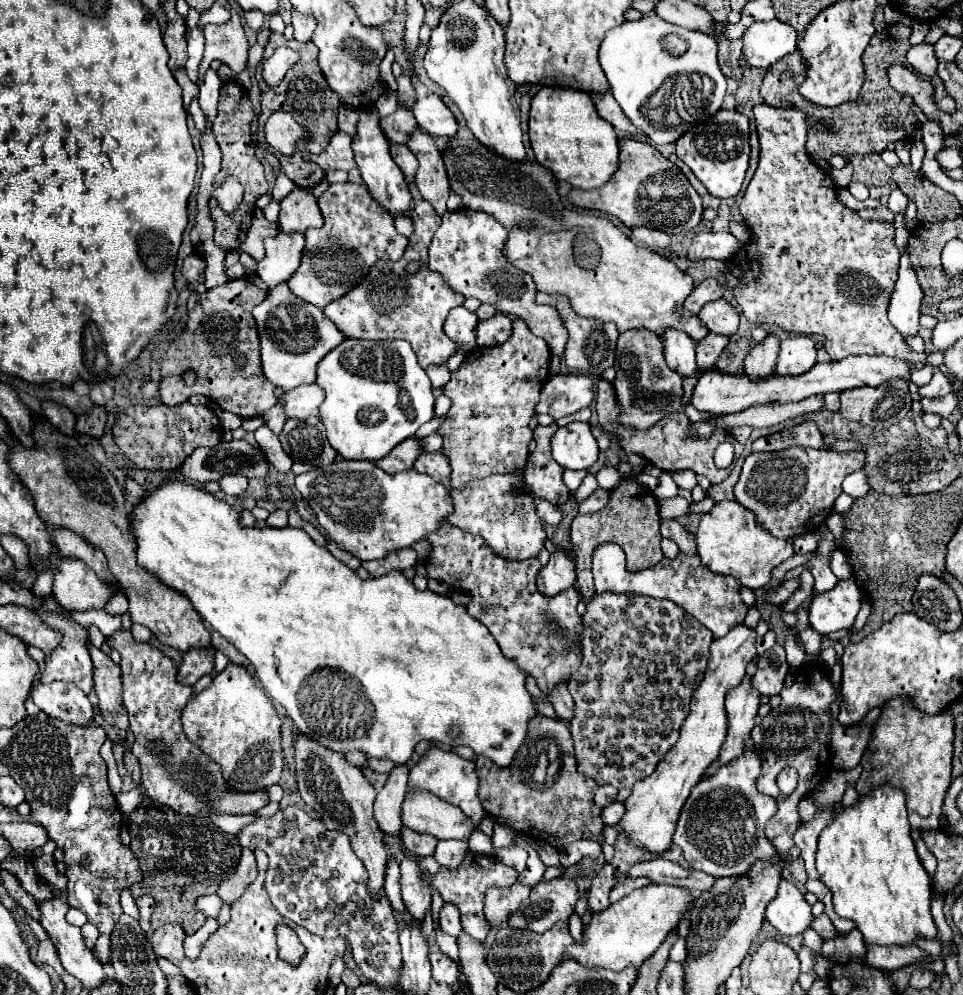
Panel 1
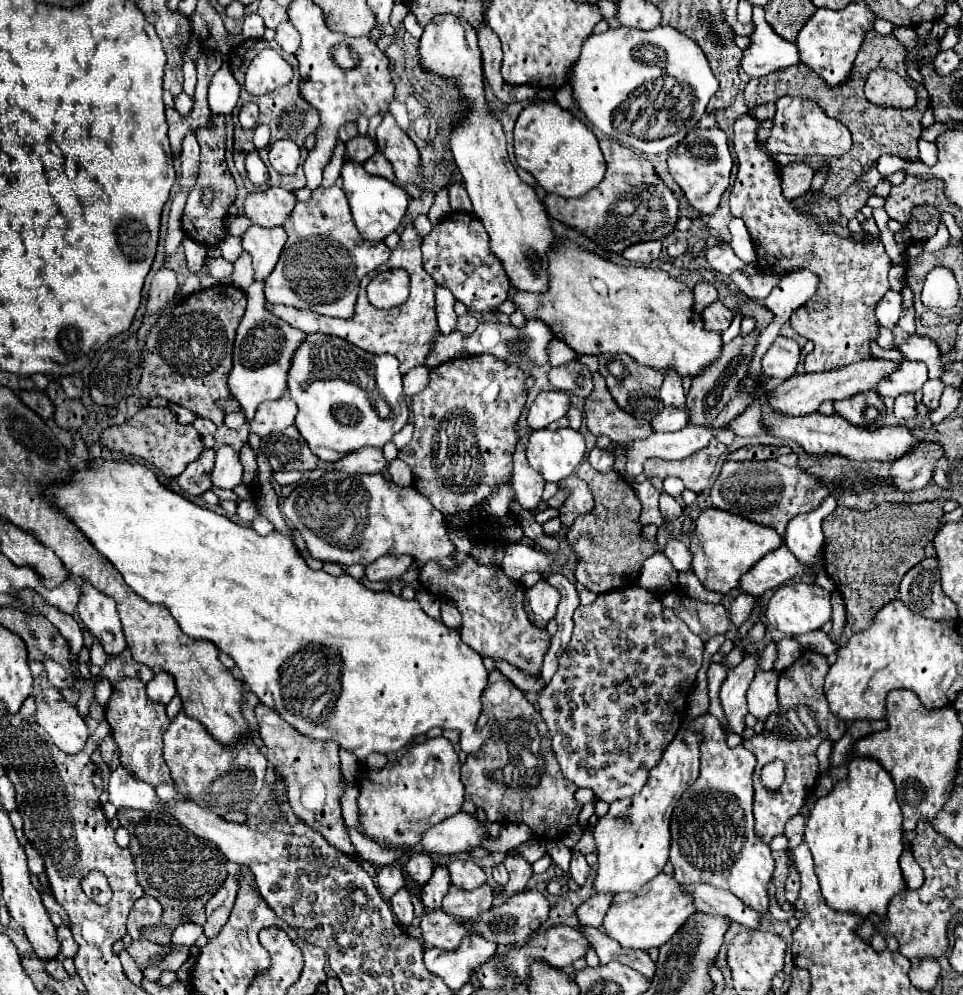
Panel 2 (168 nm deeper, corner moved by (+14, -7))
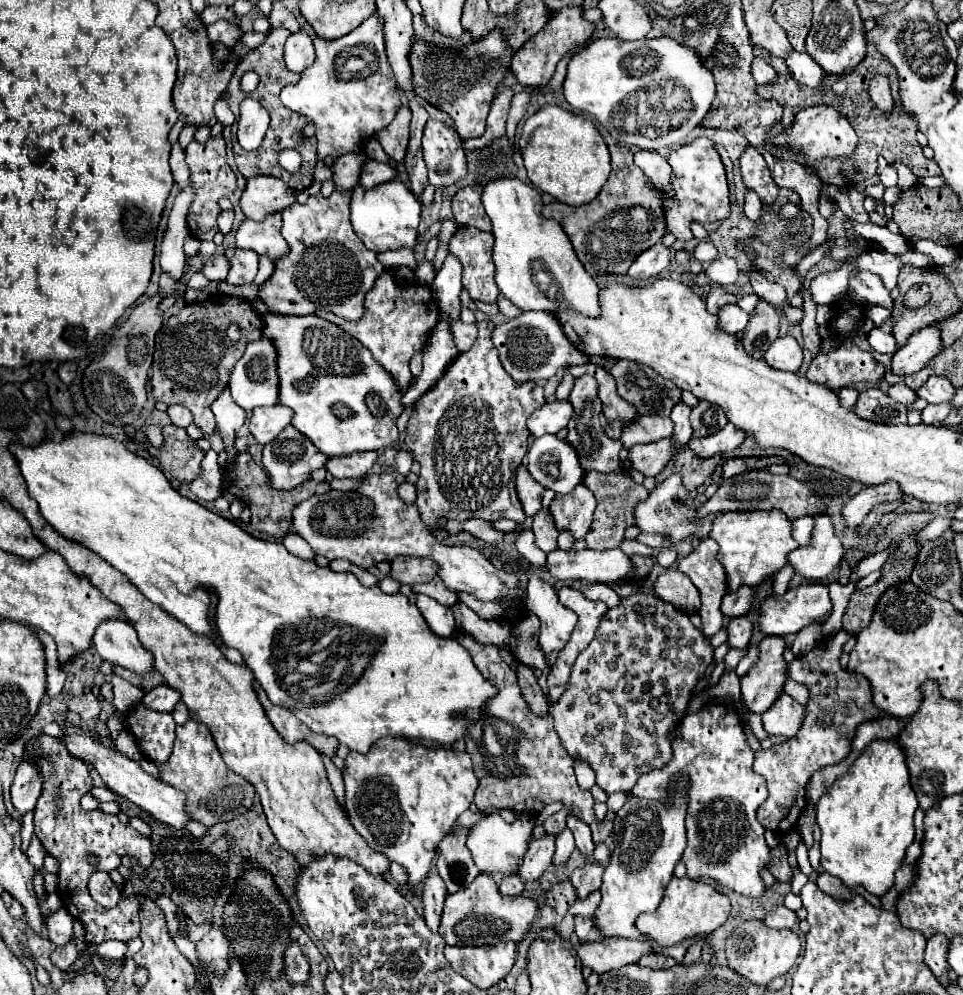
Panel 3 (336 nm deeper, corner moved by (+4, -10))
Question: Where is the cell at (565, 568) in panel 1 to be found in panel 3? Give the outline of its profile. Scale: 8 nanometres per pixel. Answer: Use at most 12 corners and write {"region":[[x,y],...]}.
{"region":[[528,574],[526,608],[540,618],[544,654],[562,650],[578,616],[558,592]]}

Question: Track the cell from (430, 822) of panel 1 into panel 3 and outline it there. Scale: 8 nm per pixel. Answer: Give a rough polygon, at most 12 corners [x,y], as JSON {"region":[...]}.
{"region":[[484,816],[466,846],[480,872],[516,872],[532,820]]}

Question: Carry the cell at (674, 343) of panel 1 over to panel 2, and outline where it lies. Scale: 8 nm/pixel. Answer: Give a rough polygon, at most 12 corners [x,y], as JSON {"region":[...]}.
{"region":[[664,375],[660,399],[664,405],[686,407],[682,379]]}

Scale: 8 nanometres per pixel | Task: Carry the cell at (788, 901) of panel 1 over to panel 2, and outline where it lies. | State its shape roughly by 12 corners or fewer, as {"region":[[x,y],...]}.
{"region":[[710,713],[700,775],[672,815],[682,885],[764,915],[774,859],[754,835],[756,759]]}

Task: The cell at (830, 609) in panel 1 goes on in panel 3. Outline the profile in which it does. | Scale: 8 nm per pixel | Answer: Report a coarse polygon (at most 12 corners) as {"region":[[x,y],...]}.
{"region":[[800,584],[760,606],[770,636],[798,634],[832,612],[826,584]]}

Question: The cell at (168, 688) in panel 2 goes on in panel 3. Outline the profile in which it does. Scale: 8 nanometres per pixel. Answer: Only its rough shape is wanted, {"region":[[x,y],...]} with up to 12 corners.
{"region":[[168,684],[146,692],[142,702],[158,712],[172,712],[180,692]]}

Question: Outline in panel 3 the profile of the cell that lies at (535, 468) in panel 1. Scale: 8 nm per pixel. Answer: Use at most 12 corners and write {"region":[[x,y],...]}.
{"region":[[526,466],[516,472],[516,490],[526,516],[542,508],[544,486]]}

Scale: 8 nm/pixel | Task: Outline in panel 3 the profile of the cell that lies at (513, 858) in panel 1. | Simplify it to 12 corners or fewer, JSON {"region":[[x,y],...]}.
{"region":[[518,874],[504,876],[500,892],[510,896],[524,892]]}

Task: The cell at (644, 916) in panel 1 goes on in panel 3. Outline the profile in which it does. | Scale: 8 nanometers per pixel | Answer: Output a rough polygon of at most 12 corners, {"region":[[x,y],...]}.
{"region":[[672,878],[656,912],[636,928],[660,946],[706,936],[730,900],[712,886]]}

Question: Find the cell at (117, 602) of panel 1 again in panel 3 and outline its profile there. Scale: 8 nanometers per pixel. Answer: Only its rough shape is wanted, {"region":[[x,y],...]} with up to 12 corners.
{"region":[[122,618],[102,622],[94,648],[102,660],[144,674],[152,654]]}

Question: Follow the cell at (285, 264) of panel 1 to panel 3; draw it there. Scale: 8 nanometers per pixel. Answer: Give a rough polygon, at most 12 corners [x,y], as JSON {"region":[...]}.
{"region":[[282,216],[244,220],[236,246],[272,262],[288,254]]}

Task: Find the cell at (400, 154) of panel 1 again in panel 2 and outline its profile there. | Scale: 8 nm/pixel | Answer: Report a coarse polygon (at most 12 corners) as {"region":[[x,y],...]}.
{"region":[[380,151],[366,161],[370,175],[394,181],[394,169]]}

